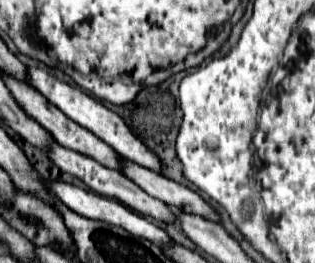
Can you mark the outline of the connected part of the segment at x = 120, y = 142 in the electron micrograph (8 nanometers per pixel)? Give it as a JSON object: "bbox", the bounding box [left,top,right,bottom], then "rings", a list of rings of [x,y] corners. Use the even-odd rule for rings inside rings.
{"bbox":[29,68,163,172],"rings":[[[29,68],[31,74],[31,82],[35,82],[35,90],[39,90],[51,104],[55,104],[67,118],[75,120],[79,126],[91,130],[97,138],[101,138],[103,142],[107,142],[113,150],[119,150],[119,154],[143,168],[161,172],[163,170],[163,162],[159,162],[159,156],[155,156],[155,152],[151,152],[131,130],[129,126],[123,122],[123,118],[115,112],[111,112],[109,108],[105,108],[101,102],[93,100],[91,96],[87,96],[85,92],[81,92],[79,88],[73,88],[65,82],[59,82],[57,78],[53,78],[49,72],[41,70],[41,68]]]}

